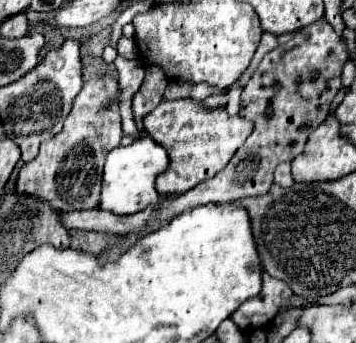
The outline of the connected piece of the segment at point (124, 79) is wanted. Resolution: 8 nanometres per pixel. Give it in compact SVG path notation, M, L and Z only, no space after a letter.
M123 56L115 58L115 68L119 74L119 88L121 88L121 96L119 96L119 106L121 106L121 116L123 116L123 132L127 136L139 138L143 132L139 132L135 118L133 118L133 110L131 110L131 100L133 94L139 90L141 82L143 82L143 66L139 64L139 60L125 60Z

